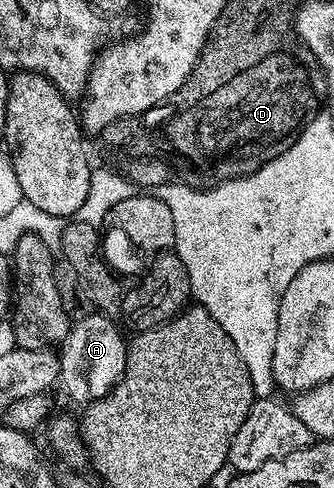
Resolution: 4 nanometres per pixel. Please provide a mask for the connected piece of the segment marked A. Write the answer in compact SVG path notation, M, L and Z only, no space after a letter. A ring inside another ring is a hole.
M100 311L86 312L70 324L69 334L59 346L61 358L60 388L69 392L73 401L92 403L111 392L125 370L127 359L127 337L121 334L112 316Z

